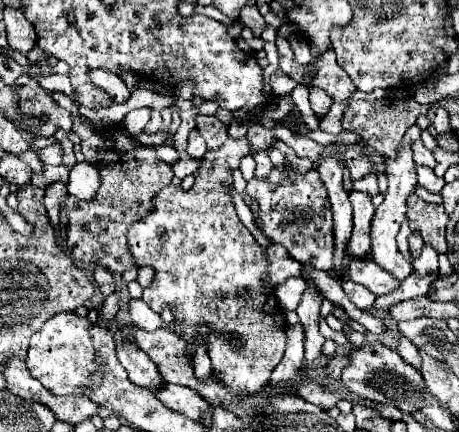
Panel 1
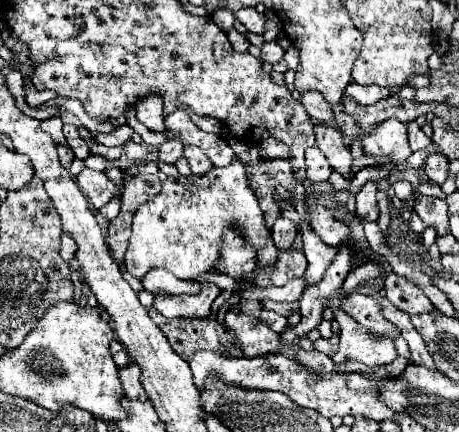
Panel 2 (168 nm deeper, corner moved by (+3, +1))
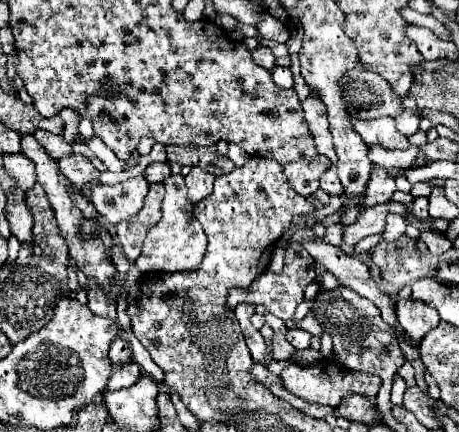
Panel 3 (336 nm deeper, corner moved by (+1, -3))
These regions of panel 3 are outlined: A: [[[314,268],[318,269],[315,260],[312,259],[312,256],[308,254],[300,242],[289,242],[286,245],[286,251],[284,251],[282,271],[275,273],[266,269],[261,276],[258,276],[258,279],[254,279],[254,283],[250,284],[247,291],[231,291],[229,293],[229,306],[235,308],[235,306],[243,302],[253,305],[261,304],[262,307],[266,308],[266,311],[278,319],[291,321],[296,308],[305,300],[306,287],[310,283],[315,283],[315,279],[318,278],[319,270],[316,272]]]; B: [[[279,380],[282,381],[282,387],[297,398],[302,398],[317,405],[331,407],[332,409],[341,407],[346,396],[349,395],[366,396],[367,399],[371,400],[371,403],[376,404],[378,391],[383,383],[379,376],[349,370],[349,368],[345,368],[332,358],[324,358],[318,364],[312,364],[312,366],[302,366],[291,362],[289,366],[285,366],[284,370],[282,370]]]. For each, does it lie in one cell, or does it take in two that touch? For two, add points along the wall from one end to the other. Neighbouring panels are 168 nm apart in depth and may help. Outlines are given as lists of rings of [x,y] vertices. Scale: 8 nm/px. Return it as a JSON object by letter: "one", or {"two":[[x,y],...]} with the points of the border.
{"A":"one","B":"one"}

